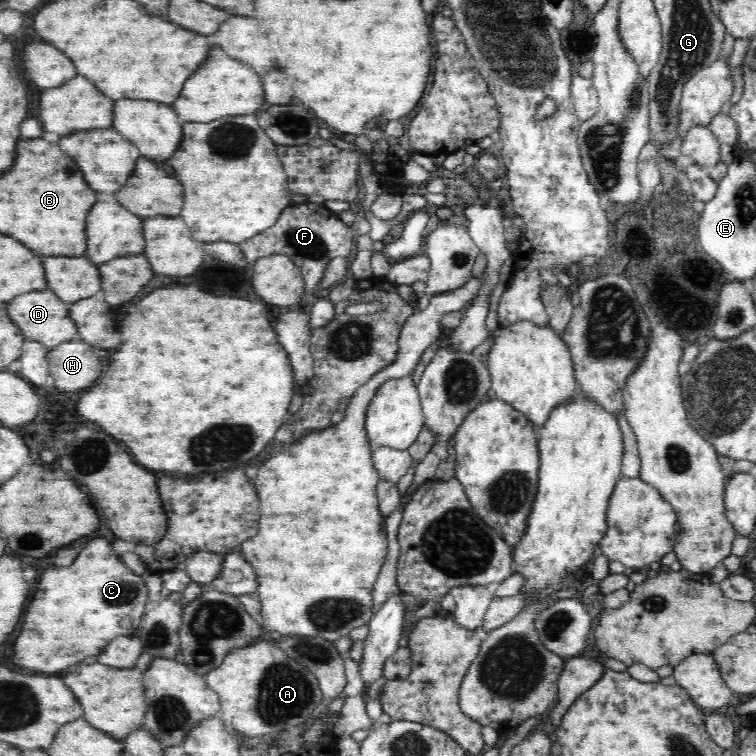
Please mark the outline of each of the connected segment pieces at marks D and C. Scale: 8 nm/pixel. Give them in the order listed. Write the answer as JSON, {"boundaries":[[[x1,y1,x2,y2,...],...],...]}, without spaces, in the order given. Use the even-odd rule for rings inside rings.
{"boundaries":[[[48,288,22,293,11,298,3,307,7,318,15,324,24,338,41,342,48,350,54,345,77,338,74,321,67,312,68,305]],[[92,538,90,546,82,550,72,566,52,566,38,576,36,592,32,594,20,632,14,640,14,666,24,667,24,670,34,673,48,672,50,675,71,668,86,657,97,655,108,640,118,636,132,636,142,618,147,600,148,588,142,577,124,565,106,538]]]}

